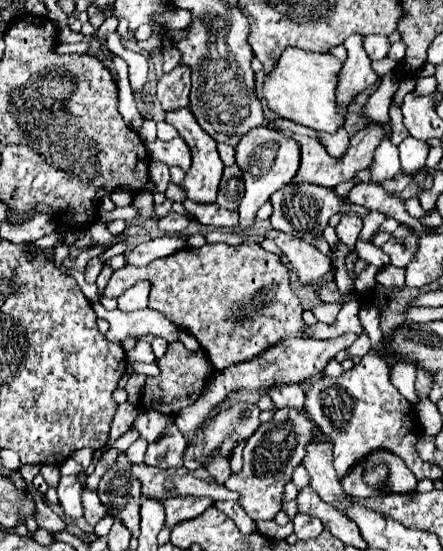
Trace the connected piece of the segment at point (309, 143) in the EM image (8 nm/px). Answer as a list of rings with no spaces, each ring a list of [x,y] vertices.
[[[367,126],[363,130],[359,130],[351,142],[349,142],[349,148],[347,152],[343,154],[343,158],[333,158],[327,154],[327,150],[323,148],[323,144],[315,138],[309,138],[309,136],[301,136],[301,134],[293,134],[289,130],[282,131],[285,135],[299,140],[301,144],[301,168],[295,176],[295,184],[317,184],[317,186],[323,186],[323,188],[333,188],[341,182],[347,182],[347,180],[353,180],[355,174],[359,170],[365,170],[371,160],[373,160],[373,152],[375,148],[379,146],[381,138],[385,136],[385,126]]]

